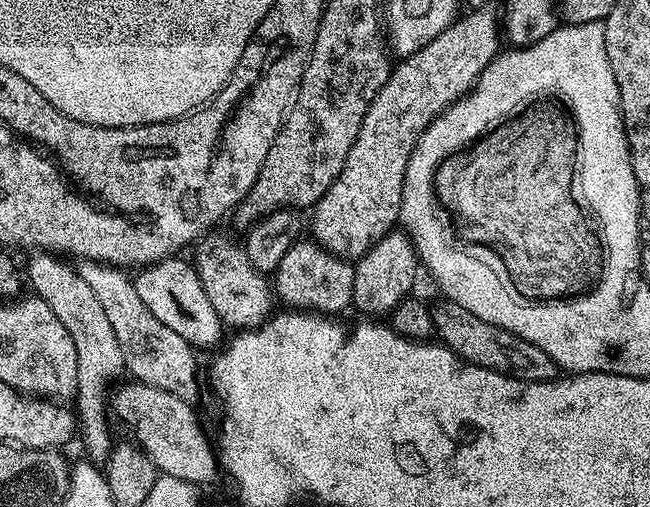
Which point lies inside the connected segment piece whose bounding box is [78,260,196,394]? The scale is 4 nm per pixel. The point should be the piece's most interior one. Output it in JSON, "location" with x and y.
{"location":[157,356]}

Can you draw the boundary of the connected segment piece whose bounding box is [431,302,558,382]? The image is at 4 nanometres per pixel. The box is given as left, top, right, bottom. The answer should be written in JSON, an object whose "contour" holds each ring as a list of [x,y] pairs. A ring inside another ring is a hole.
{"contour":[[[451,302],[443,303],[431,309],[432,323],[435,331],[440,331],[439,339],[446,342],[461,358],[486,370],[501,372],[519,380],[546,382],[557,379],[558,366],[550,358],[550,354],[542,350],[542,346],[534,346],[534,342],[526,342],[526,338],[518,338],[518,334],[502,330],[502,326],[482,322],[482,318],[474,318],[474,314],[470,314],[470,310],[462,306]]]}

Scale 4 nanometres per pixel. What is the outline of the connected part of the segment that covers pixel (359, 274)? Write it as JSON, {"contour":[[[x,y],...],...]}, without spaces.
{"contour":[[[389,230],[355,261],[356,277],[352,291],[352,304],[355,307],[369,308],[372,312],[386,312],[392,314],[400,301],[413,290],[412,275],[418,269],[416,246],[407,231]]]}

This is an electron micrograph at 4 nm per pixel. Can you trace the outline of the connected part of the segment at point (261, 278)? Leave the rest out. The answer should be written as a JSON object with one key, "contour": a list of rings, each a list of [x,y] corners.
{"contour":[[[212,230],[201,236],[195,245],[194,267],[202,282],[202,290],[206,290],[210,306],[214,306],[225,325],[230,324],[238,330],[251,330],[263,324],[273,311],[274,292],[269,277],[257,270],[248,257],[247,247],[241,241],[239,244],[234,237],[216,231],[220,230]]]}

